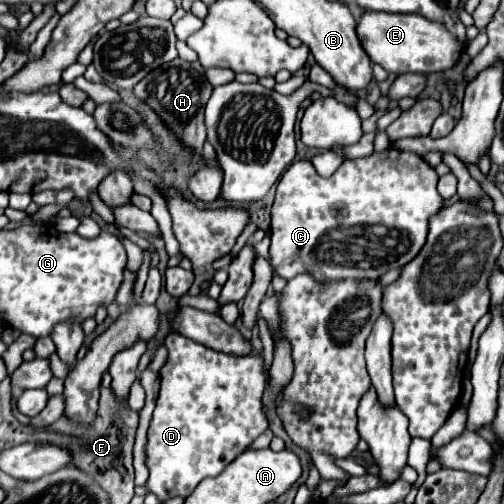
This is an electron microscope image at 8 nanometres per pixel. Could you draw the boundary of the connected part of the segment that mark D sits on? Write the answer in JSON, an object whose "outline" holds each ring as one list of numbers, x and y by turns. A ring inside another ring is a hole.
{"outline":[[176,332,166,336,164,346,168,358,160,368,160,396,148,428,150,476,144,484,160,502,188,498,200,480,218,476,268,426,262,410,262,358,222,354]]}

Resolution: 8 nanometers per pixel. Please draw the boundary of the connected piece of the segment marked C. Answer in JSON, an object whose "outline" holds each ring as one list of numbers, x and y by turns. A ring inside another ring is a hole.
{"outline":[[392,148,374,152,368,158,342,162,330,178,322,178,310,160,292,162,278,182,272,206,270,264,274,274,284,280,310,274,318,284,328,284,336,280,378,280,388,270,402,268,424,246,428,218,444,206,436,182,438,174,424,158],[354,226,384,226,388,234,340,230],[324,260,336,268,350,268,350,274,320,274,310,270,320,266,316,262]]}

